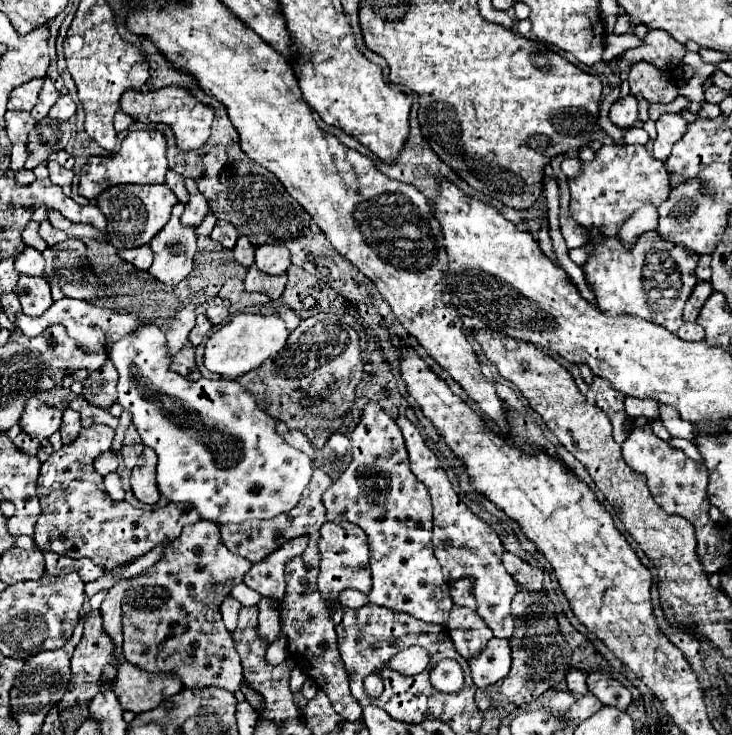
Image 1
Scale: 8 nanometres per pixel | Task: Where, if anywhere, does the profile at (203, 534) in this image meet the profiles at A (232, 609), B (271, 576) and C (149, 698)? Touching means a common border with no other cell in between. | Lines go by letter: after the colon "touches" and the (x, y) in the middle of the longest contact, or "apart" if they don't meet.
A: touches (221, 615)
B: touches (247, 572)
C: touches (154, 674)

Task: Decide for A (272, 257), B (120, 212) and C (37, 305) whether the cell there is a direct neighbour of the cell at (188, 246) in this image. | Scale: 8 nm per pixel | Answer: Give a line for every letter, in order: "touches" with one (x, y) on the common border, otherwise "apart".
A: apart
B: touches (164, 224)
C: apart

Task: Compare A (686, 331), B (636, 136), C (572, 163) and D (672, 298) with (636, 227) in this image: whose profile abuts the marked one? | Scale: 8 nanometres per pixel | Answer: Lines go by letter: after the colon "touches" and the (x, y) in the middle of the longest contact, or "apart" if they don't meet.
A: apart
B: apart
C: apart
D: touches (635, 243)

